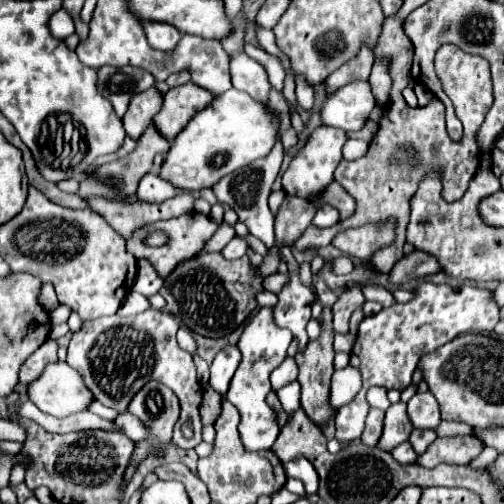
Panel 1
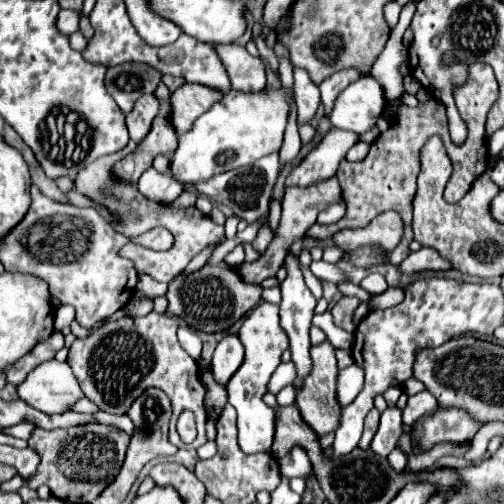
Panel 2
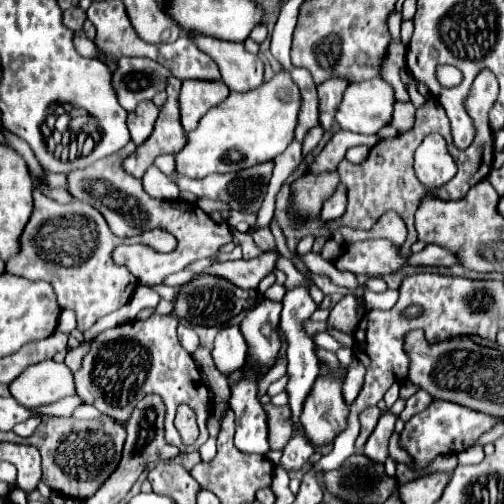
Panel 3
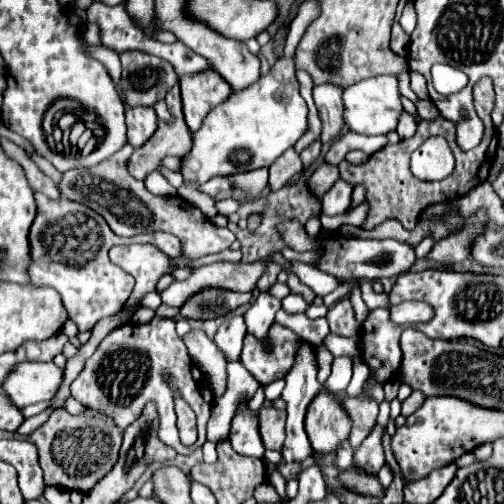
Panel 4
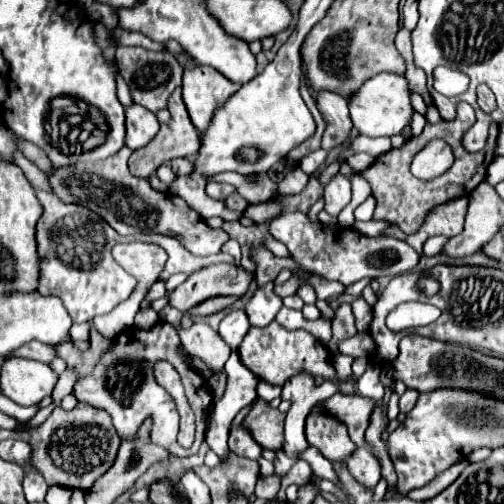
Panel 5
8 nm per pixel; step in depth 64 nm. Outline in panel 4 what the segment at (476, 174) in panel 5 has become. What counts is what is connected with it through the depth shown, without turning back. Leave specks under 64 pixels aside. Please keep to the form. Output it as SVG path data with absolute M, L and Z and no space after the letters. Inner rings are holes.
M438 116L436 120L428 122L422 120L418 124L418 130L412 138L408 140L400 140L400 144L388 144L384 150L376 152L366 164L362 166L352 166L350 162L342 160L340 162L340 178L344 178L346 182L354 184L364 184L368 188L366 200L370 202L370 212L366 222L362 224L362 228L372 230L376 224L394 218L398 220L406 230L414 230L418 224L420 214L434 206L434 204L442 204L442 202L452 202L458 200L460 196L466 196L472 188L476 188L480 182L484 182L488 178L488 170L494 162L492 152L488 152L488 148L474 148L470 152L462 152L460 148L452 148L454 158L456 158L456 168L454 172L442 180L442 182L420 182L412 176L410 172L410 154L430 136L444 136L448 140L448 144L456 144L456 124L448 122L446 118Z

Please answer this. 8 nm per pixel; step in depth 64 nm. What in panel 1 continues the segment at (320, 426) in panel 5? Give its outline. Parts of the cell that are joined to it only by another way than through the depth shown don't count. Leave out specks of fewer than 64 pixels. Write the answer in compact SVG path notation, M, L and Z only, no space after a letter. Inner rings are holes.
M324 308L322 312L324 318L324 326L322 326L322 334L318 340L310 340L306 350L302 354L296 356L298 368L300 368L300 376L298 382L302 386L302 396L300 396L300 406L306 412L306 416L316 424L316 426L326 426L328 420L334 416L336 408L332 408L330 404L330 378L334 374L334 348L332 348L332 310Z

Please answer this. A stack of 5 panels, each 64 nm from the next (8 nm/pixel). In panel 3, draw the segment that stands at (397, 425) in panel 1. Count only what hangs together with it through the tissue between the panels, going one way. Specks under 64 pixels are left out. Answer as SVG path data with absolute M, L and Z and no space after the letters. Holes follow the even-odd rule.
M386 412L384 416L380 416L374 432L364 444L364 450L362 450L364 456L376 462L384 462L388 458L388 438L394 430L394 422L396 422L396 416L392 412Z

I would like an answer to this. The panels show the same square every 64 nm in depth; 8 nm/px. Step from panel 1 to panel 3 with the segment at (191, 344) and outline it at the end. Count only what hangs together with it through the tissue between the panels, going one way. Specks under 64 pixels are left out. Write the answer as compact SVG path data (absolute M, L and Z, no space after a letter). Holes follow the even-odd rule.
M181 321L177 328L177 334L182 346L190 354L193 354L200 345L199 337L194 328L187 321Z

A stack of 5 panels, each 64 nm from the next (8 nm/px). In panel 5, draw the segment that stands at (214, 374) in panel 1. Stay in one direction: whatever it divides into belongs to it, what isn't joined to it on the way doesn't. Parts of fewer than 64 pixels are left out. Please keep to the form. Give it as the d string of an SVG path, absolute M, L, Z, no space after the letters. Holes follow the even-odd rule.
M232 310L230 314L224 316L224 320L220 322L220 336L226 340L226 344L232 350L238 350L242 338L246 336L250 324L248 324L248 314L244 310Z

